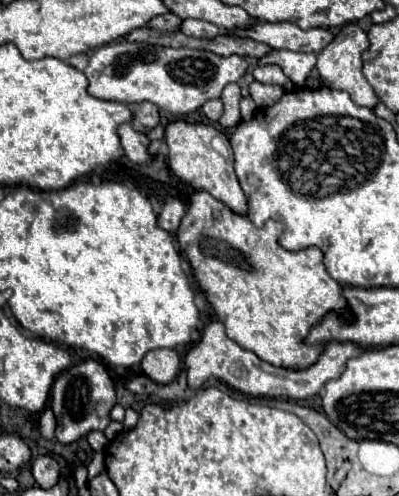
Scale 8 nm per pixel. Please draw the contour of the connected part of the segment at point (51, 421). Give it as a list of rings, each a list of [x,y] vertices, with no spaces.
[[[47,407],[43,413],[41,413],[41,417],[39,417],[39,429],[41,429],[41,435],[45,437],[45,439],[53,439],[53,435],[55,435],[55,415],[53,415],[53,411]]]

